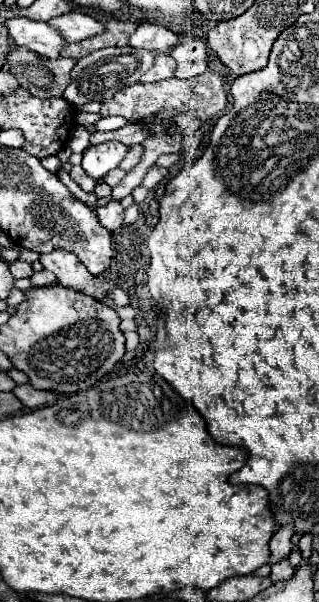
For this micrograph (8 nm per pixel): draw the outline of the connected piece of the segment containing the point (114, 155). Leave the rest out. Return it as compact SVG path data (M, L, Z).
M109 141L109 143L101 143L101 145L93 145L85 149L81 167L85 169L85 173L93 179L103 179L111 169L119 167L119 163L125 159L125 155L129 153L129 147L119 143L119 141Z

